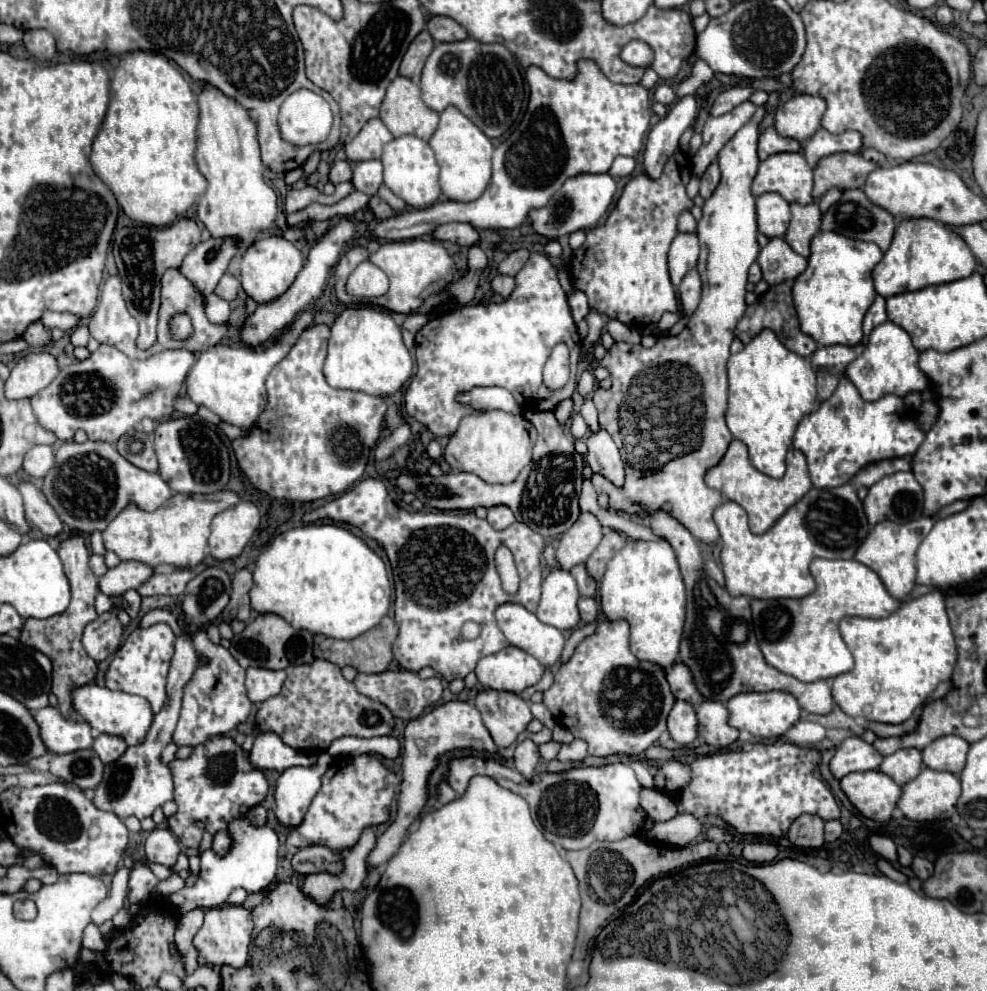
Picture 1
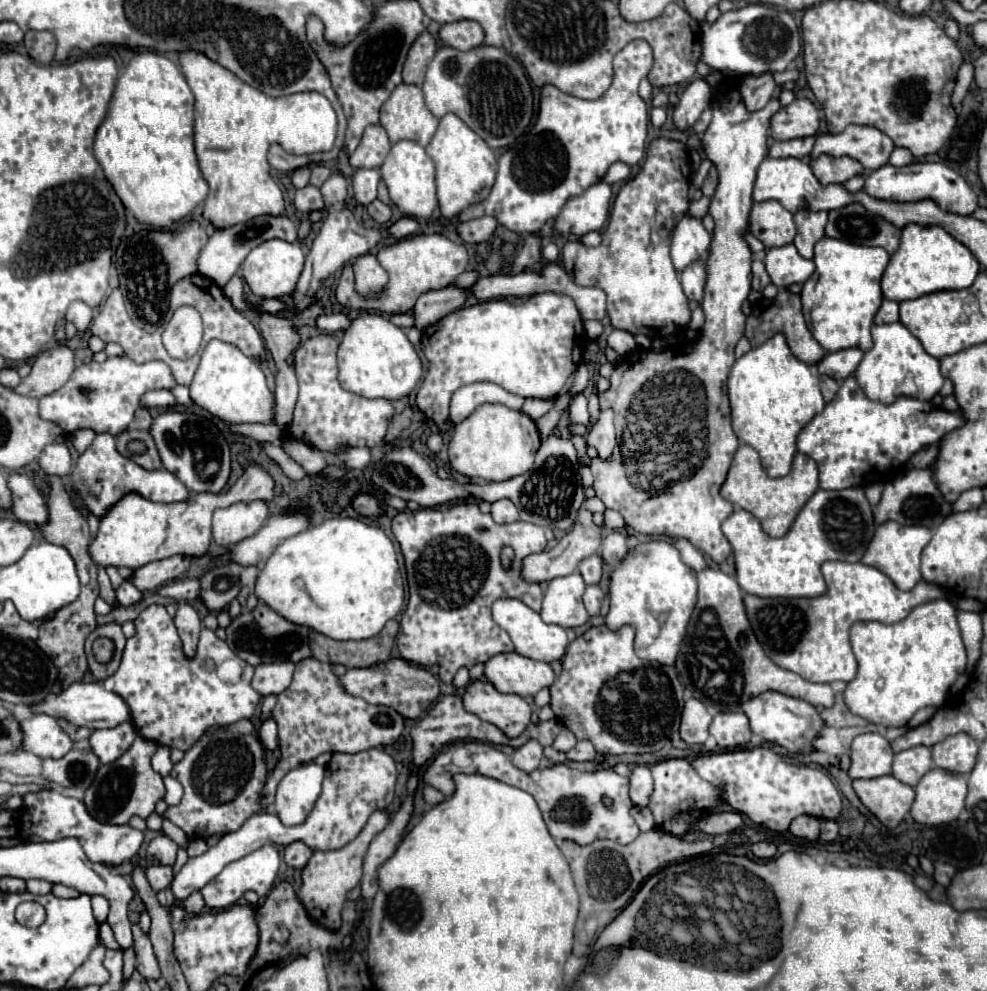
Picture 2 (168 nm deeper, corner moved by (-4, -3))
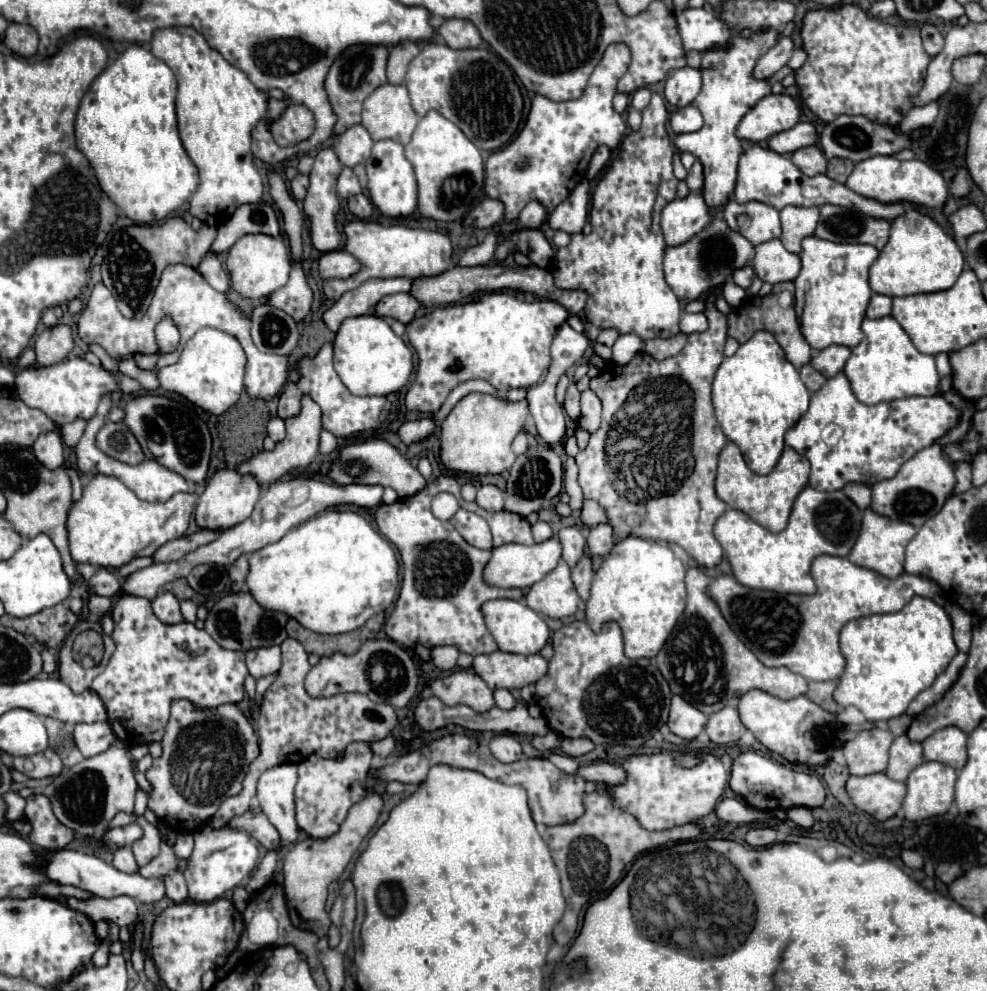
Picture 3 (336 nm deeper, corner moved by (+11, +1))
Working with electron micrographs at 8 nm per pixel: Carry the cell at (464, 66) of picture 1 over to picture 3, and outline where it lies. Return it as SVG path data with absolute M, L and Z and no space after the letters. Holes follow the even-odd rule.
M428 42L408 66L406 88L418 122L428 110L436 110L452 120L480 150L498 150L504 146L516 134L522 120L522 94L514 82L514 74L510 66L486 46L454 50L446 44Z

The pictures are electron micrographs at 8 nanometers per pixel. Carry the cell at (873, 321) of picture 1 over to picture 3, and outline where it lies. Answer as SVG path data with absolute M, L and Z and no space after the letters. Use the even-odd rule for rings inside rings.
M872 294L868 310L866 310L866 318L884 318L890 314L890 310L892 310L892 298L890 296Z

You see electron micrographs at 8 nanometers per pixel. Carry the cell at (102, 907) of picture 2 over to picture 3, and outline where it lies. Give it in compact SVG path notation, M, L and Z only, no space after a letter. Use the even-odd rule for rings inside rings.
M118 896L118 898L66 898L66 904L84 916L88 916L92 922L98 920L110 920L116 926L132 926L136 922L136 902L130 896Z

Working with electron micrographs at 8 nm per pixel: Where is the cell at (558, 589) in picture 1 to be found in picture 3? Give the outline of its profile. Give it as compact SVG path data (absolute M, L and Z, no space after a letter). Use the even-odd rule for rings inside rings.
M560 560L560 564L540 582L536 582L526 594L526 604L534 612L556 620L574 616L578 602L580 598L576 596L576 590L570 580L570 568L564 560Z

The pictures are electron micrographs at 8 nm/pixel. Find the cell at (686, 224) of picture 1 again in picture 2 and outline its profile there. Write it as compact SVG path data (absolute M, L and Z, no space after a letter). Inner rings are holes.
M701 196L699 200L693 200L691 206L689 206L689 216L697 216L697 218L703 218L709 210L709 198L707 196Z

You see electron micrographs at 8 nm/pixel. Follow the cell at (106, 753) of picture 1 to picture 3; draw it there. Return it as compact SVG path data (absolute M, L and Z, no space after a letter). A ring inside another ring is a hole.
M108 722L76 724L76 728L74 728L74 742L80 748L84 758L92 758L100 752L106 752L114 740L116 740L116 736Z

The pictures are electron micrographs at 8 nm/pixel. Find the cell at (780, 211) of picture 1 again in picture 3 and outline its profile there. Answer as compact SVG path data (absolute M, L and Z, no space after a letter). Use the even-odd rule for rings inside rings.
M730 200L724 206L724 220L732 230L740 232L754 246L780 236L778 210L764 202L738 204L736 200Z

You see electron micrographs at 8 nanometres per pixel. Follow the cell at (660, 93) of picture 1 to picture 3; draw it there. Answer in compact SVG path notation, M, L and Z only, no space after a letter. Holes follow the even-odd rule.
M640 88L632 94L632 108L642 110L648 106L648 102L650 102L650 90L648 88Z

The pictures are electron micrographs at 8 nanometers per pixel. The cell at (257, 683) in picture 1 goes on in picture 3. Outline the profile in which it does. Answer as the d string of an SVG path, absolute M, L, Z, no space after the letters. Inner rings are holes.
M258 648L256 652L246 652L246 668L254 680L276 674L280 666L280 648Z

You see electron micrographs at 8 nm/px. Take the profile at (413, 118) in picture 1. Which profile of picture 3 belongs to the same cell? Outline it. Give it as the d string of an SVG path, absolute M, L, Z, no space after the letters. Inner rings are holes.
M382 84L364 100L362 124L368 128L372 140L396 140L408 144L418 124L418 116L410 106L408 90L404 84Z

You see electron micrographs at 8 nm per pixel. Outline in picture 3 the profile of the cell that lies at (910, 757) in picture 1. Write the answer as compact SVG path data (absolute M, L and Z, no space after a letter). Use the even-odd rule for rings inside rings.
M898 736L890 746L890 760L886 768L886 776L898 782L906 782L908 774L922 764L922 744L908 740L908 736Z

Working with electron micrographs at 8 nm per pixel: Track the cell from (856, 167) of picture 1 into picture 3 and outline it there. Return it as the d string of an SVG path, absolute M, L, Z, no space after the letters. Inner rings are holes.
M808 146L800 148L792 154L792 162L806 174L806 176L816 176L816 174L826 174L828 160L824 152L818 146Z

